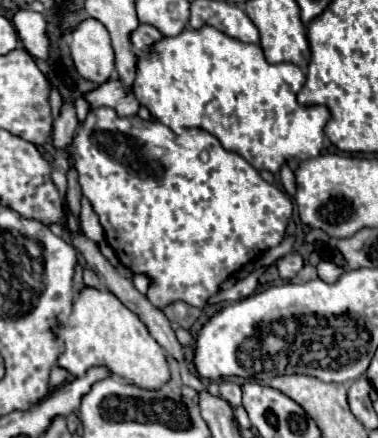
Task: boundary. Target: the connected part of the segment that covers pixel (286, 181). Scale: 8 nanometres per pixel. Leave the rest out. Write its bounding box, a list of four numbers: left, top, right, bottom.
[281,164,295,196]

